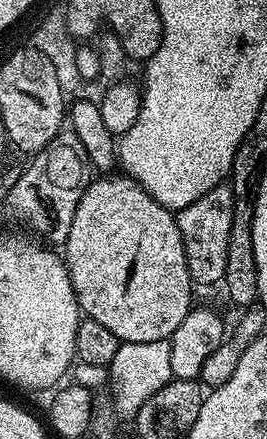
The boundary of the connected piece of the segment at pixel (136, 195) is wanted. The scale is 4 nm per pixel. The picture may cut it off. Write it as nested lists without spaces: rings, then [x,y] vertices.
[[[108,173],[103,177],[93,178],[92,182],[89,183],[78,201],[78,209],[74,209],[74,221],[70,221],[70,233],[62,245],[62,258],[65,265],[68,266],[70,281],[81,312],[87,318],[99,321],[104,328],[110,329],[110,333],[114,333],[114,337],[118,337],[121,343],[169,340],[174,331],[178,329],[178,325],[182,324],[183,319],[194,307],[194,301],[192,301],[194,284],[190,277],[190,269],[186,265],[186,253],[182,245],[180,230],[176,224],[175,214],[158,201],[154,201],[146,189],[139,187],[136,182],[123,173]]]

